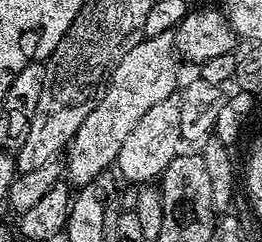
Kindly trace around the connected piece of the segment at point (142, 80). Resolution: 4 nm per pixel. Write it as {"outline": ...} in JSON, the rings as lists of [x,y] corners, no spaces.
{"outline":[[[168,33],[155,38],[143,37],[141,42],[137,42],[123,58],[114,63],[114,68],[105,83],[104,93],[95,102],[92,112],[84,116],[84,124],[80,124],[76,136],[64,151],[64,159],[66,158],[64,170],[75,187],[88,184],[96,176],[109,171],[117,163],[120,147],[124,144],[124,139],[132,133],[132,128],[136,128],[140,116],[144,116],[144,112],[148,112],[152,104],[160,104],[160,100],[168,100],[179,89],[178,62],[180,63],[180,55],[174,49],[174,35]]]}

